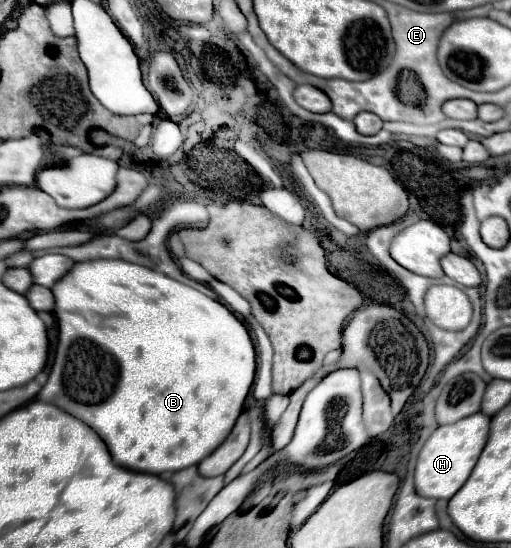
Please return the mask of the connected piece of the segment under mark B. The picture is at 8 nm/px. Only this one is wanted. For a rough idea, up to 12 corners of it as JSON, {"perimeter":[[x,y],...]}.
{"perimeter":[[125,260],[51,288],[37,400],[113,462],[197,466],[255,376],[217,300]]}

